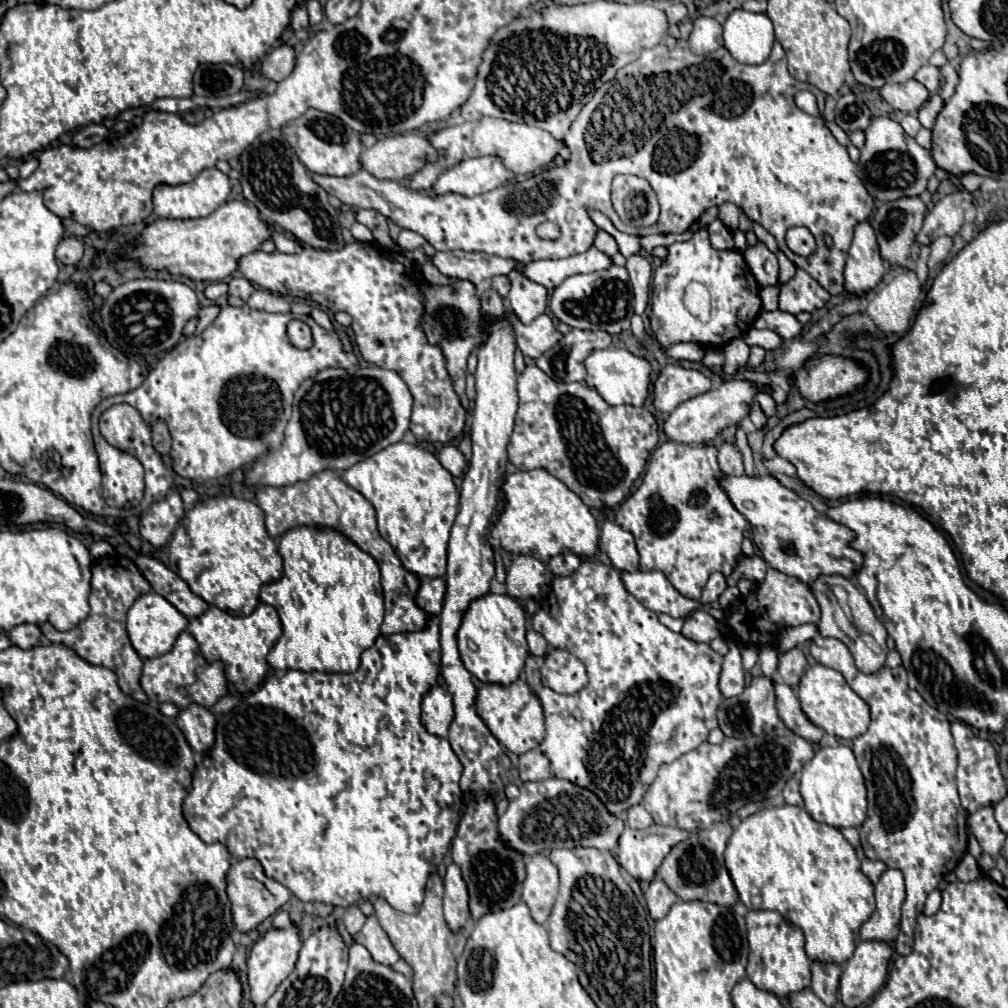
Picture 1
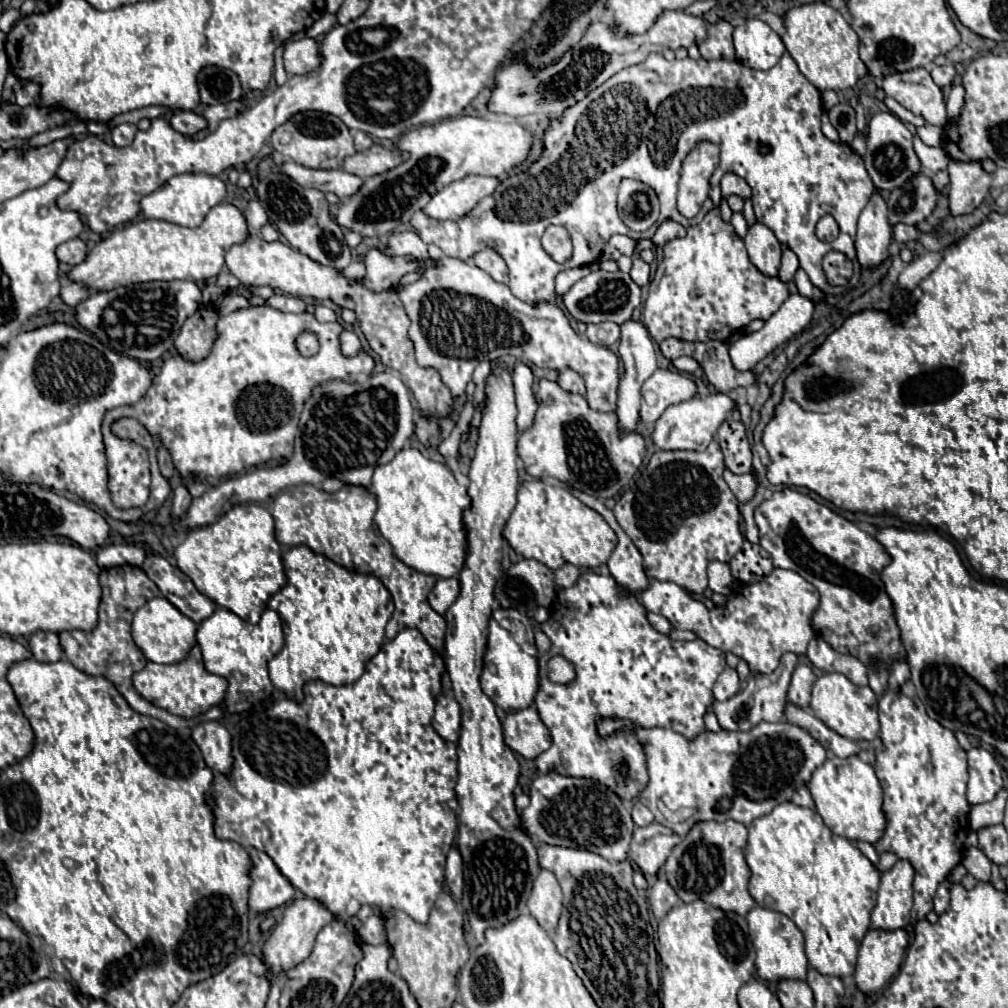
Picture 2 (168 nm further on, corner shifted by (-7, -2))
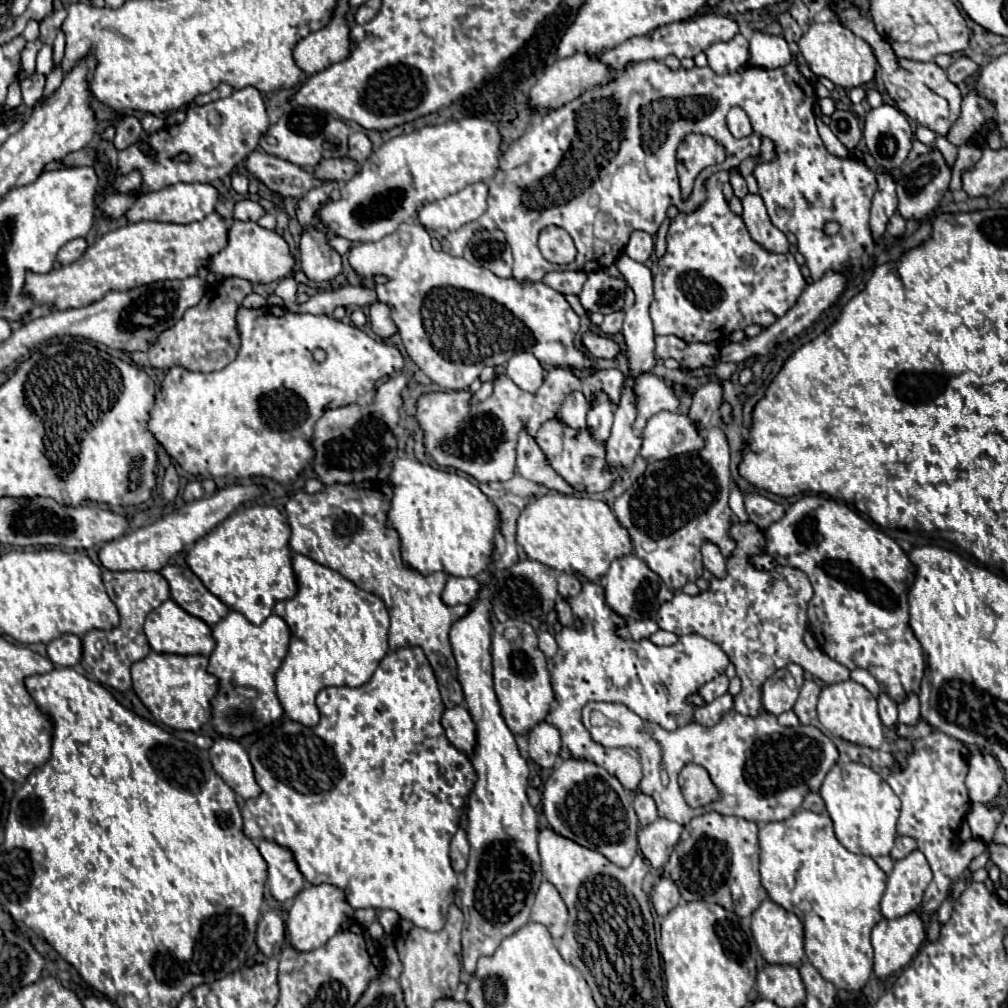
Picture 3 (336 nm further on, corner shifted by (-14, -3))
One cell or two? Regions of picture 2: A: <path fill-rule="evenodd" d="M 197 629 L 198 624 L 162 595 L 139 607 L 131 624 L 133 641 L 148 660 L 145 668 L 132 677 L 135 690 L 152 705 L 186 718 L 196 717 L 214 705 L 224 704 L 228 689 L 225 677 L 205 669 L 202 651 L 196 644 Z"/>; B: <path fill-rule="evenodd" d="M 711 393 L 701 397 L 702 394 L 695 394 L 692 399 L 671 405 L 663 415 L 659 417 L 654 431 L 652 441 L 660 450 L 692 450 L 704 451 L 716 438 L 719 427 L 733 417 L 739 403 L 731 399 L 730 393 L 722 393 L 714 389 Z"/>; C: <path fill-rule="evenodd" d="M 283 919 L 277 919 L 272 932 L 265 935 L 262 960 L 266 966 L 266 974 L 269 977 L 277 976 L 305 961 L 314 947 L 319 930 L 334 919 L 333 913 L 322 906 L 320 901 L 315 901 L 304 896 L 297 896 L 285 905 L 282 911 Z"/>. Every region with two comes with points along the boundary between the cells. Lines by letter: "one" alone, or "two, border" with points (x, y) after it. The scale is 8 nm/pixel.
A: two, border (195, 643), (188, 650), (186, 656), (176, 662), (159, 663), (148, 661)
B: one
C: one

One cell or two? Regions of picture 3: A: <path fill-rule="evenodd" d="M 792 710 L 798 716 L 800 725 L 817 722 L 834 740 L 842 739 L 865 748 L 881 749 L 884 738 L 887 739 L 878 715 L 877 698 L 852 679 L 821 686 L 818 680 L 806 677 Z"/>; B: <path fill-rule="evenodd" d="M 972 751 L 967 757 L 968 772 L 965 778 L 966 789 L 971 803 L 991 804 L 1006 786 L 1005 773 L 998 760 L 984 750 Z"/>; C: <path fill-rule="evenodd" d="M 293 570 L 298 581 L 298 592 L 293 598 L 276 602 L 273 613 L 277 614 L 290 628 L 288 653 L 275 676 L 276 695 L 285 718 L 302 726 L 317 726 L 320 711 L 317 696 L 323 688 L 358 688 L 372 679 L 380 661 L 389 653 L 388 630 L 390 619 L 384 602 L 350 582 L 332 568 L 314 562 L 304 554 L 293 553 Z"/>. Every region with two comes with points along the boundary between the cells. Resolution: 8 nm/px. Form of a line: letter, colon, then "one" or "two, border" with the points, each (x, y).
A: two, border (822, 686), (816, 702), (817, 721)
B: one
C: one

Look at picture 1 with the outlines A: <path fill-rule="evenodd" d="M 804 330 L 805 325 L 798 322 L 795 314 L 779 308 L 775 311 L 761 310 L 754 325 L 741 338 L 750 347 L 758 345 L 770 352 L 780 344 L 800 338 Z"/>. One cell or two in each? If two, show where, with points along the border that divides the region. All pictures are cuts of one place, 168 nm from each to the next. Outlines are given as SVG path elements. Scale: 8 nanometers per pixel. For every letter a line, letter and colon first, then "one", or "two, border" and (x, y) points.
A: two, border (752, 326), (773, 330), (784, 342)

